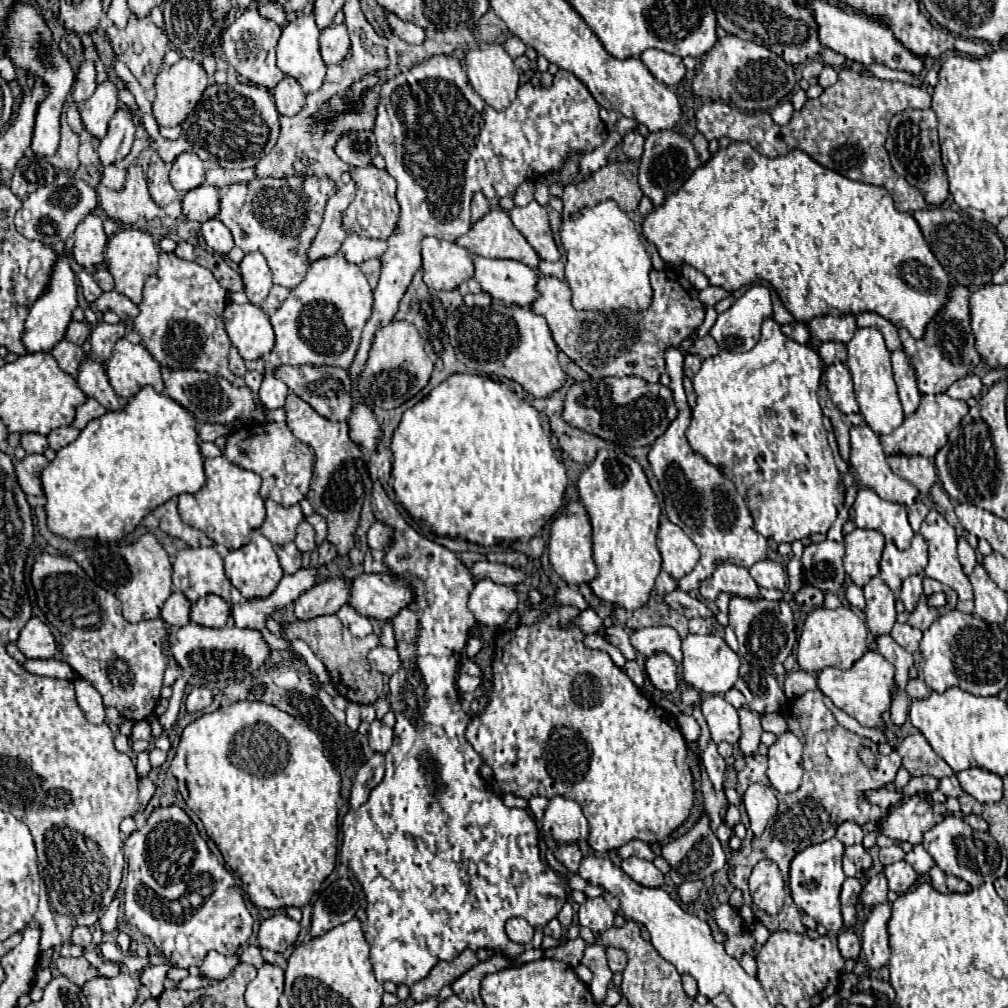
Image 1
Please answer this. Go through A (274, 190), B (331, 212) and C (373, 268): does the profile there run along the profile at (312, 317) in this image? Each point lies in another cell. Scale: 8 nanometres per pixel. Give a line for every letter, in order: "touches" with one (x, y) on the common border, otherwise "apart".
A: touches (303, 277)
B: touches (324, 257)
C: touches (365, 277)

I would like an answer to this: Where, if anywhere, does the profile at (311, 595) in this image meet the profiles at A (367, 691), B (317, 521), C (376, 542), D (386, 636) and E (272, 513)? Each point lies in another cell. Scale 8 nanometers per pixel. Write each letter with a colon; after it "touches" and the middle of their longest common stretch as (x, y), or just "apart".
A: touches (314, 617)
B: apart
C: apart
D: apart
E: apart

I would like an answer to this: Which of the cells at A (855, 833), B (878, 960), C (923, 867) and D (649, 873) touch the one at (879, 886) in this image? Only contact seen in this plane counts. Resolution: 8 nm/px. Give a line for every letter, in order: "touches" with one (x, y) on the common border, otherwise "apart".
A: apart
B: touches (877, 904)
C: apart
D: apart

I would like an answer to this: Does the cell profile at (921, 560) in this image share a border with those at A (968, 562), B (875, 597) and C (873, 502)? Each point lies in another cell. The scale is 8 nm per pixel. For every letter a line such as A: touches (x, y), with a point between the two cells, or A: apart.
A: apart
B: touches (886, 585)
C: touches (901, 549)

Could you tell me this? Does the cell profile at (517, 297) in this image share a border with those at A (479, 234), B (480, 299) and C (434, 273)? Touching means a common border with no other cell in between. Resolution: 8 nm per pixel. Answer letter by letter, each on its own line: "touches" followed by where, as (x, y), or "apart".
A: touches (506, 258)
B: touches (489, 294)
C: touches (473, 264)

